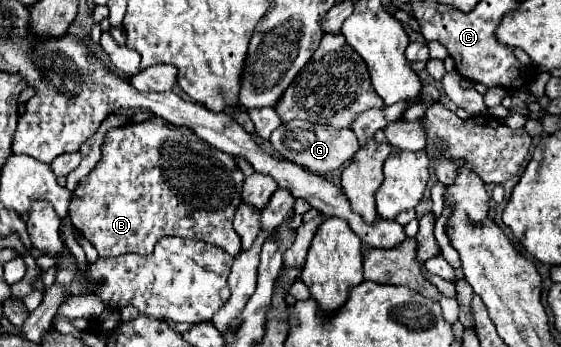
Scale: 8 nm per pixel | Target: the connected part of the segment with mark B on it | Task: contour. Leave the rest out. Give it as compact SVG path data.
M155 116L155 120L145 120L139 124L127 124L111 128L105 136L103 158L97 166L77 184L71 204L69 218L73 228L85 236L99 256L119 256L119 254L139 254L147 256L153 252L155 244L165 236L181 236L211 242L231 256L241 252L241 238L233 230L233 214L241 204L243 172L239 170L235 158L207 146L201 138L195 138L185 126L173 126L167 120Z

